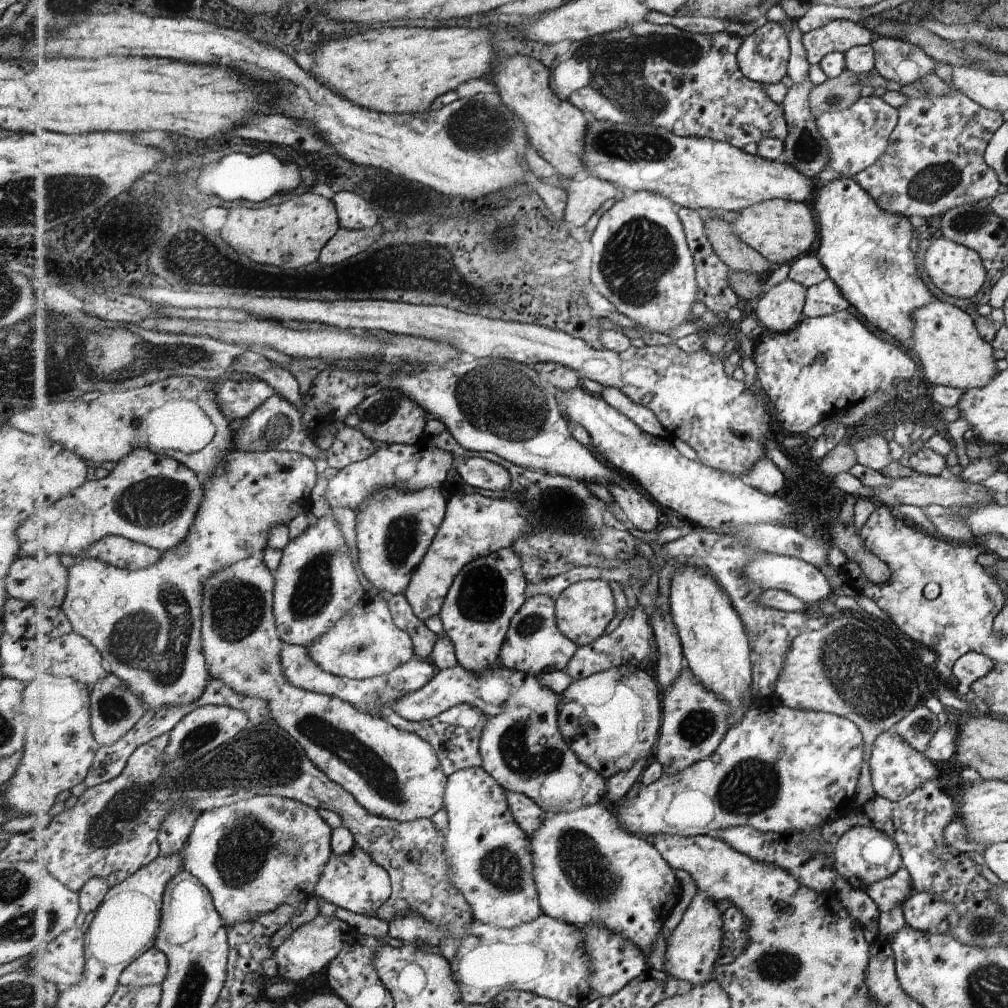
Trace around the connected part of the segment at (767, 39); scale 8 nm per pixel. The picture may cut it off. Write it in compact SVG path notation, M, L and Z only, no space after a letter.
M779 22L764 24L755 34L744 39L738 52L742 71L751 80L771 84L788 76L791 45L788 30Z

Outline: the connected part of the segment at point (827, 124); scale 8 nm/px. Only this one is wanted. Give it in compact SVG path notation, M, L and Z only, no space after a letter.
M874 95L860 97L851 108L825 113L818 117L817 126L821 134L827 138L833 156L831 167L839 174L855 178L860 172L875 164L887 146L889 134L896 124L897 117L895 107Z

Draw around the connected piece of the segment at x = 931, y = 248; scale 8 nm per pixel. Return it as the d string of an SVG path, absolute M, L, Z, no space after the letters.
M943 236L928 246L923 258L923 268L929 276L929 280L941 292L947 296L955 296L955 298L971 298L977 294L977 290L985 282L986 270L983 270L983 267L981 256L977 252L959 243L951 242L951 239Z

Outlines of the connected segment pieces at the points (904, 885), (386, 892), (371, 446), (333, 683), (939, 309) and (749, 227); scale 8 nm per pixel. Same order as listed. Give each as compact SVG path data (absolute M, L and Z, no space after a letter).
M900 868L893 876L871 885L867 891L878 904L879 912L888 912L901 906L912 891L909 873L905 868Z
M358 846L347 854L337 856L332 853L331 860L325 866L325 872L315 887L316 898L325 898L335 906L372 917L379 916L379 910L390 901L392 892L389 872L375 862L371 854L367 854Z
M345 425L344 429L339 432L336 443L326 448L329 455L328 466L340 471L346 466L367 460L377 452L379 446L380 444L367 438L363 431Z
M285 643L282 650L282 665L285 678L303 690L329 695L330 697L339 697L345 702L357 706L360 710L371 711L375 714L380 714L387 719L387 716L393 712L389 706L389 702L394 698L406 696L421 690L423 686L427 686L435 675L438 673L438 668L431 660L423 660L415 655L409 662L398 666L393 672L376 676L368 679L353 679L349 677L337 676L331 674L327 670L323 670L309 654L307 647L301 645L293 645Z
M932 298L929 304L914 310L913 327L906 348L919 361L931 384L958 388L983 388L996 375L993 348L979 338L971 318L957 306Z
M773 199L757 203L738 212L731 224L732 232L770 260L774 267L792 264L801 254L805 255L805 250L809 252L817 240L817 222L813 210L805 202Z

